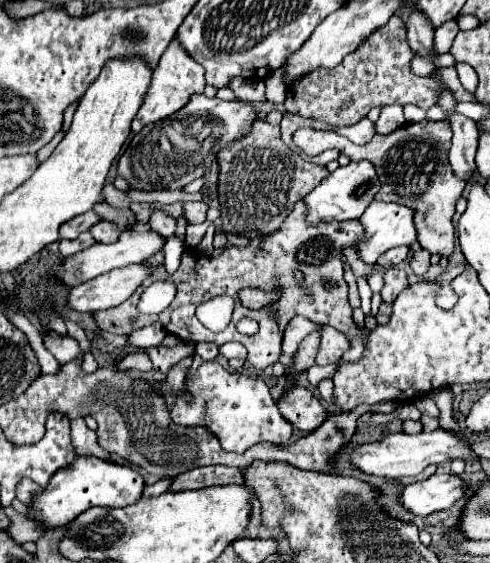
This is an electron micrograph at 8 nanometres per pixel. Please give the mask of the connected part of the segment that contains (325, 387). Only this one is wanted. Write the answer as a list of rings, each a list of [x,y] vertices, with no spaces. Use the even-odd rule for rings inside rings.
[[[323,379],[317,389],[319,389],[321,399],[329,405],[329,411],[331,411],[331,413],[341,413],[341,409],[337,409],[337,407],[333,405],[333,381],[331,381],[331,379]]]

